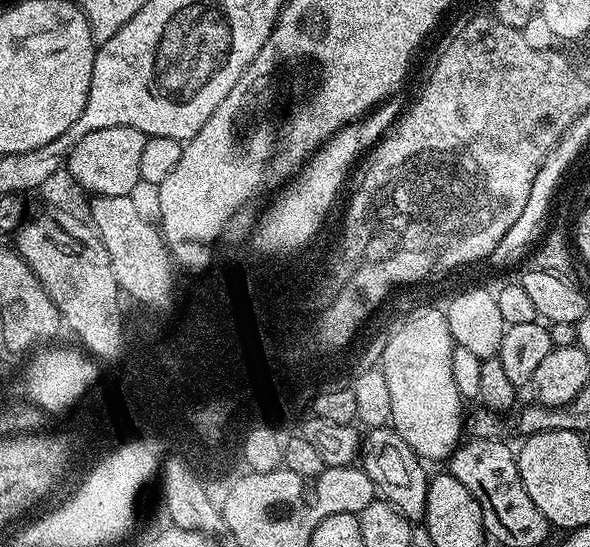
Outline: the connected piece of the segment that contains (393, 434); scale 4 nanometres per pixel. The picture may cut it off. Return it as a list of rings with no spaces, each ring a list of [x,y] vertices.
[[[391,426],[369,428],[363,433],[358,457],[359,467],[374,482],[377,493],[398,509],[407,520],[423,521],[426,510],[426,490],[430,479],[425,461],[408,445],[406,438]]]

